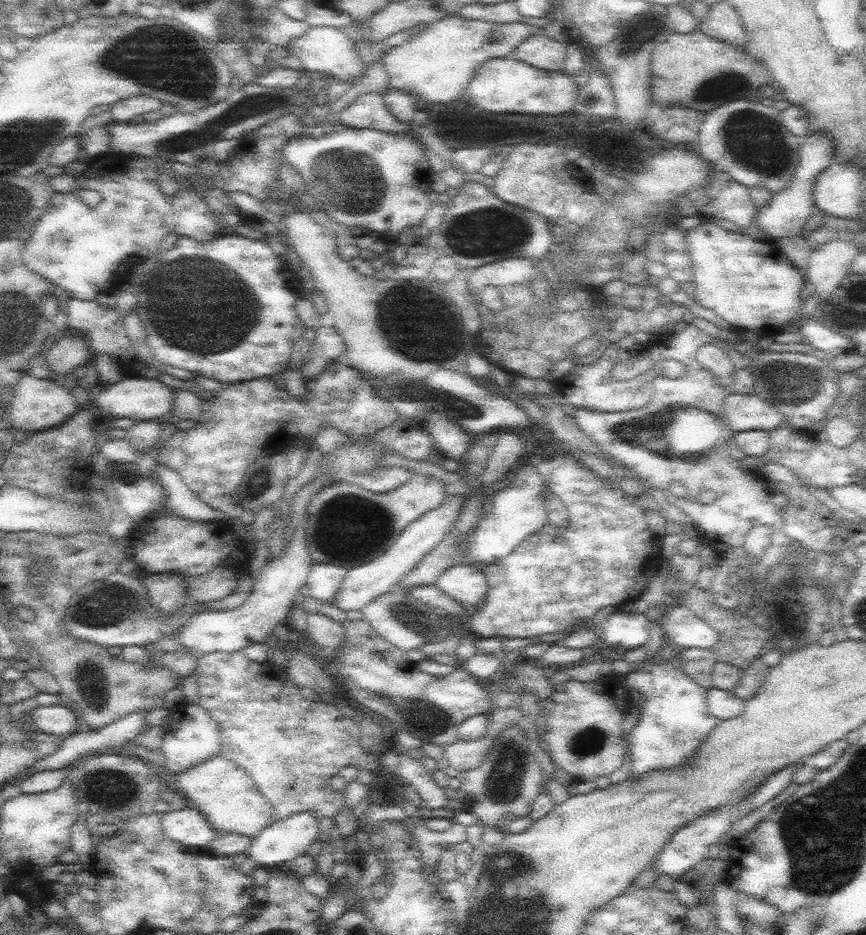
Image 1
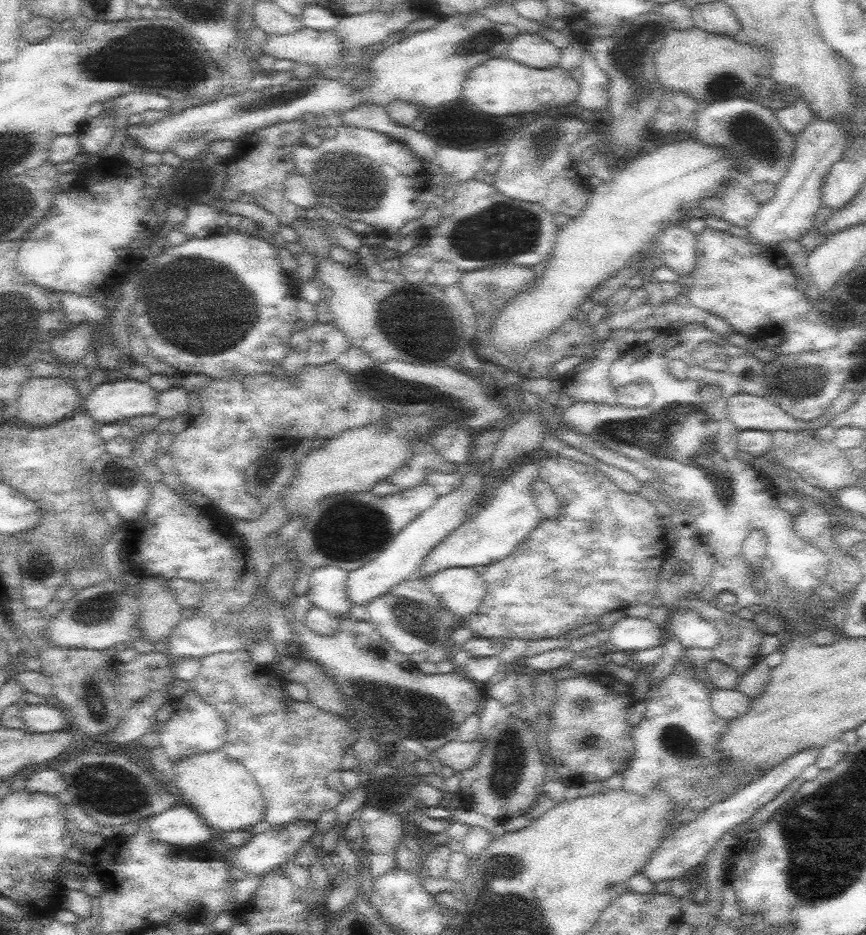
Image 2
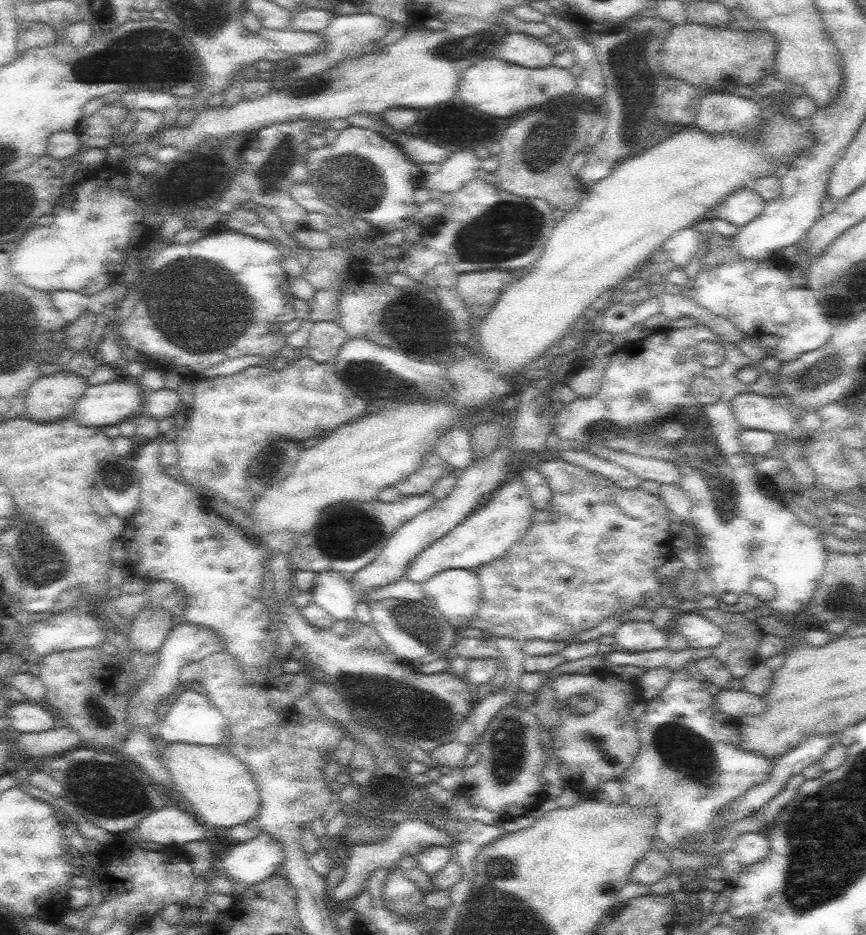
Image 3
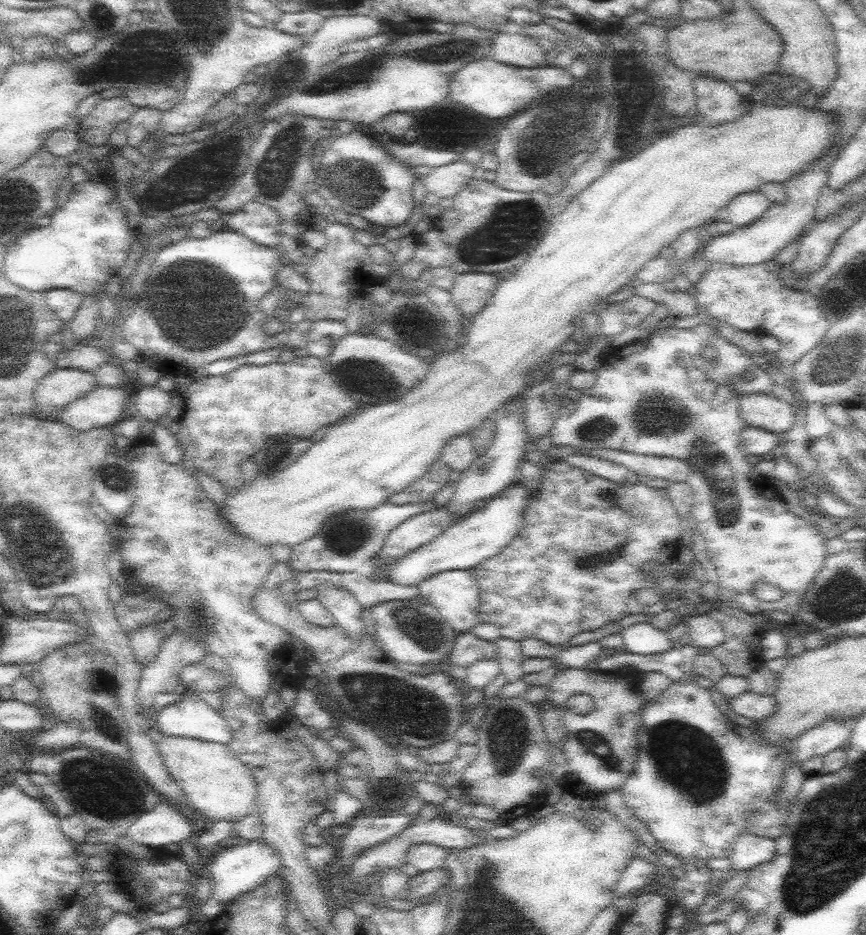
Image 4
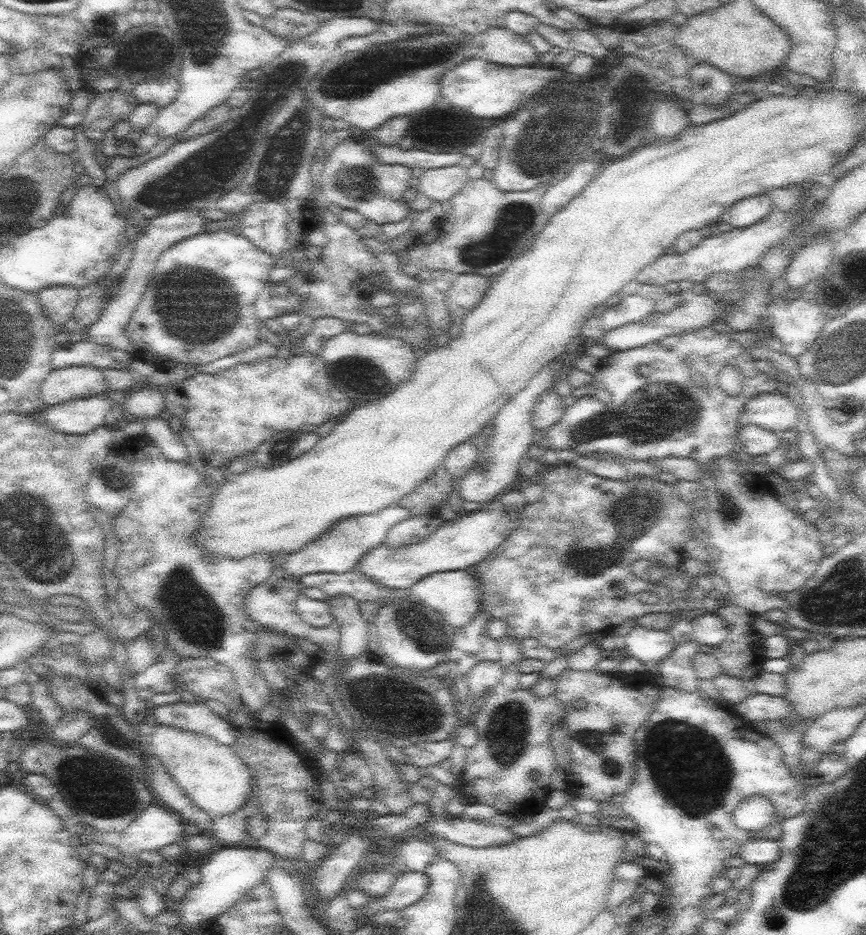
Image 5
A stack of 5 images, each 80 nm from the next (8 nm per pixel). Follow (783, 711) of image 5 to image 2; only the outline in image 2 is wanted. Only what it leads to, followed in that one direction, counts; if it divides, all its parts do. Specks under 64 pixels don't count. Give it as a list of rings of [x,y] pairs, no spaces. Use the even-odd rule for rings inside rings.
[[[714,689],[712,690],[712,710],[724,720],[732,720],[746,714],[752,706],[753,700],[747,694],[734,690]]]

